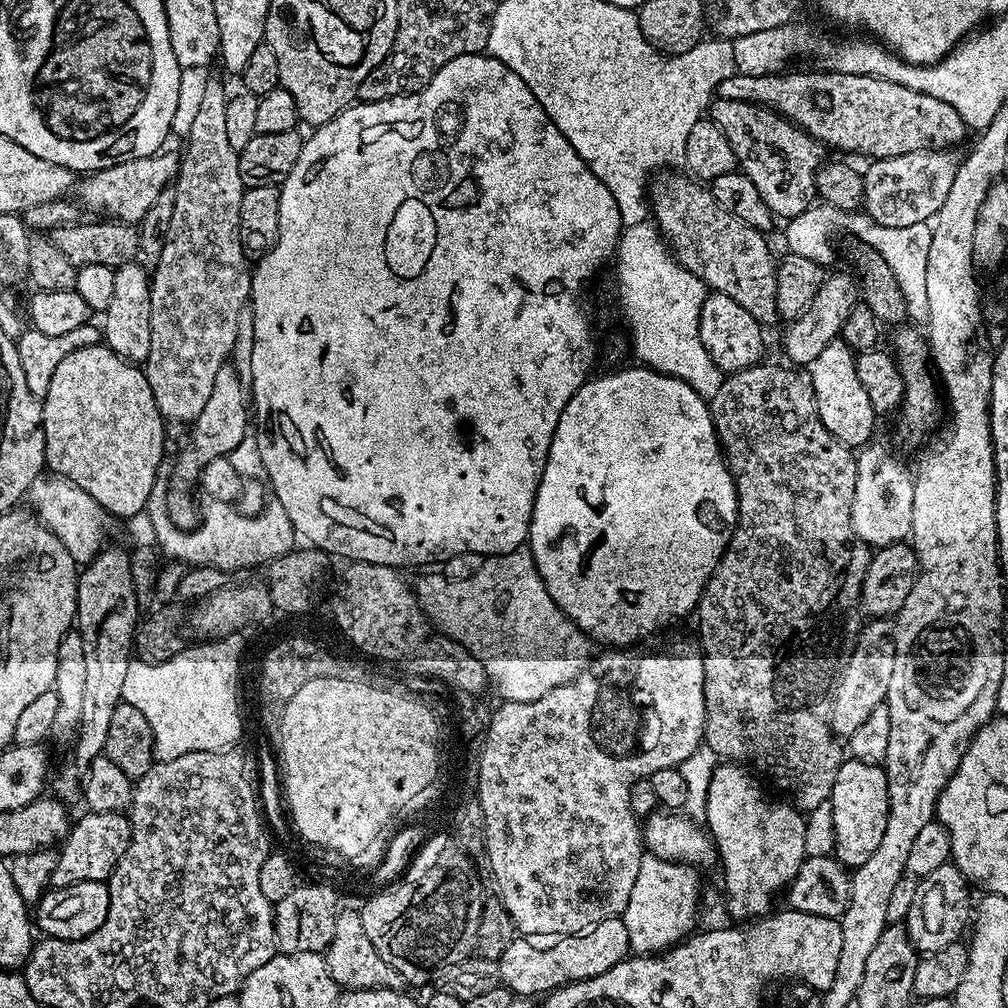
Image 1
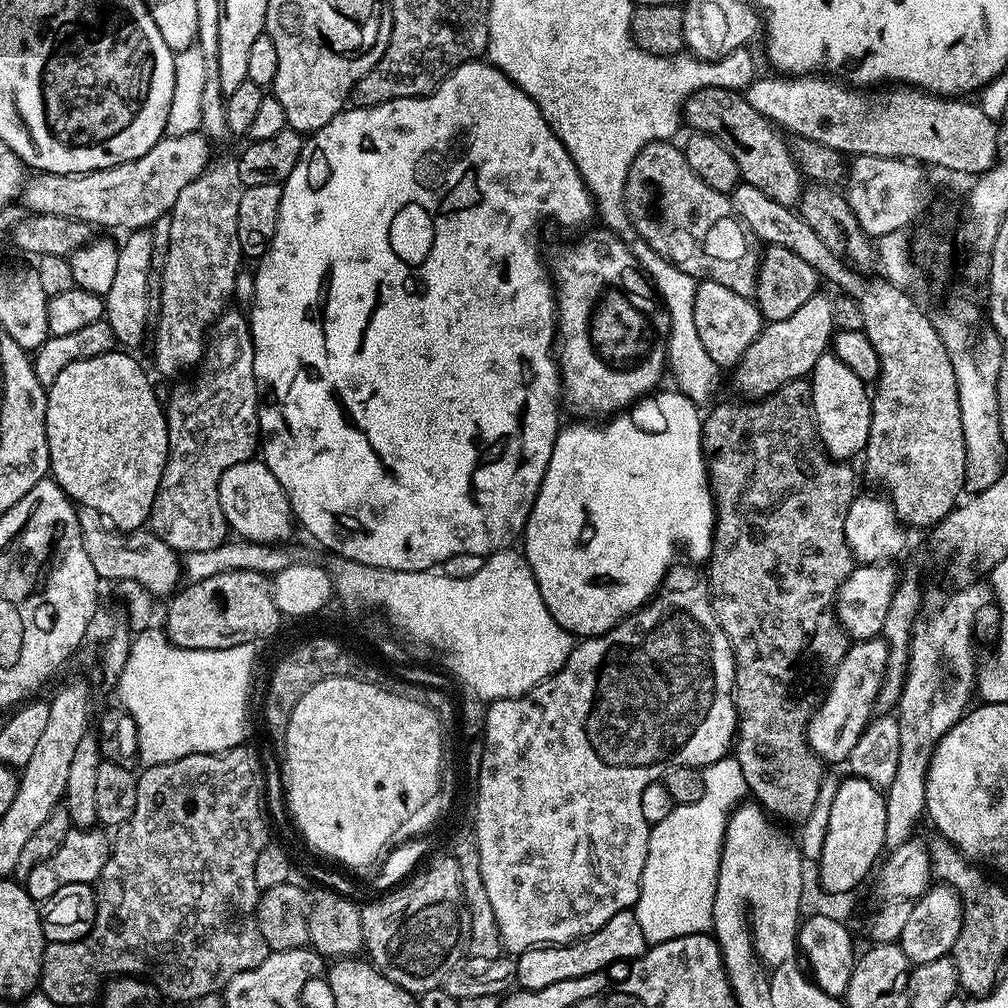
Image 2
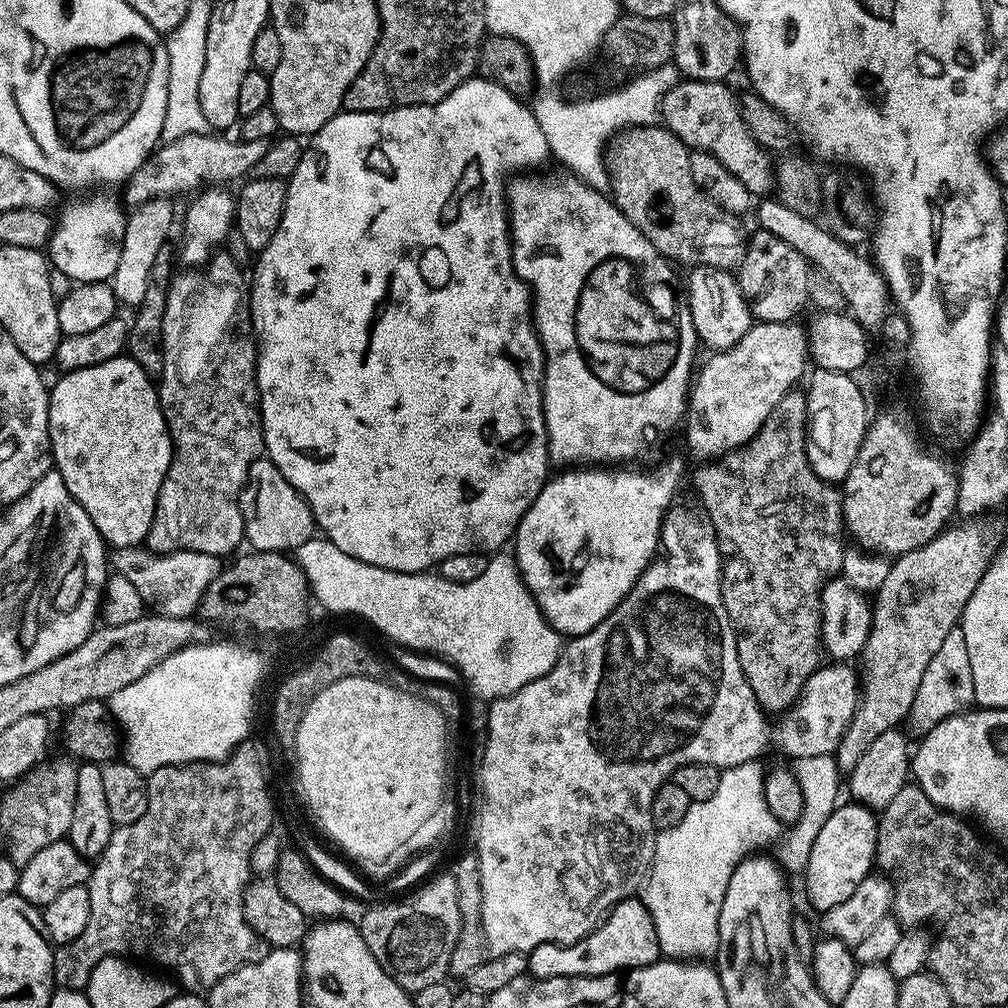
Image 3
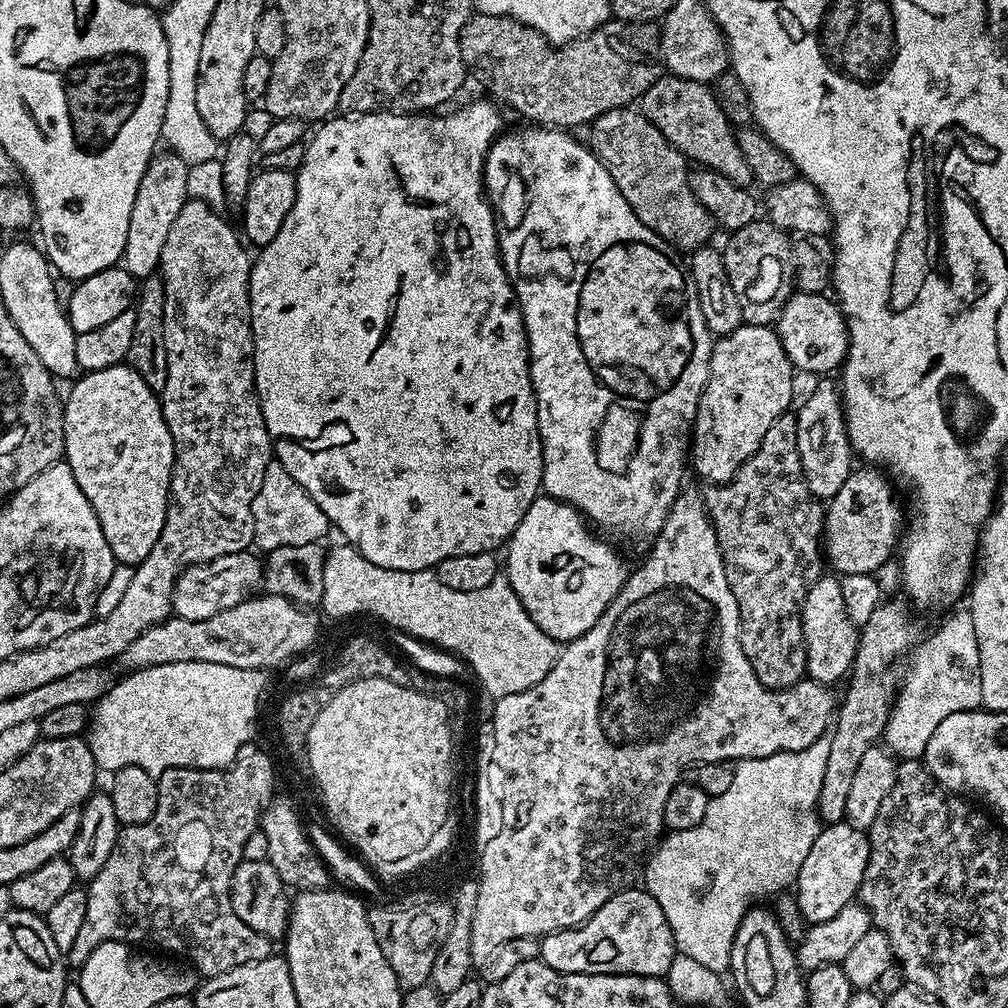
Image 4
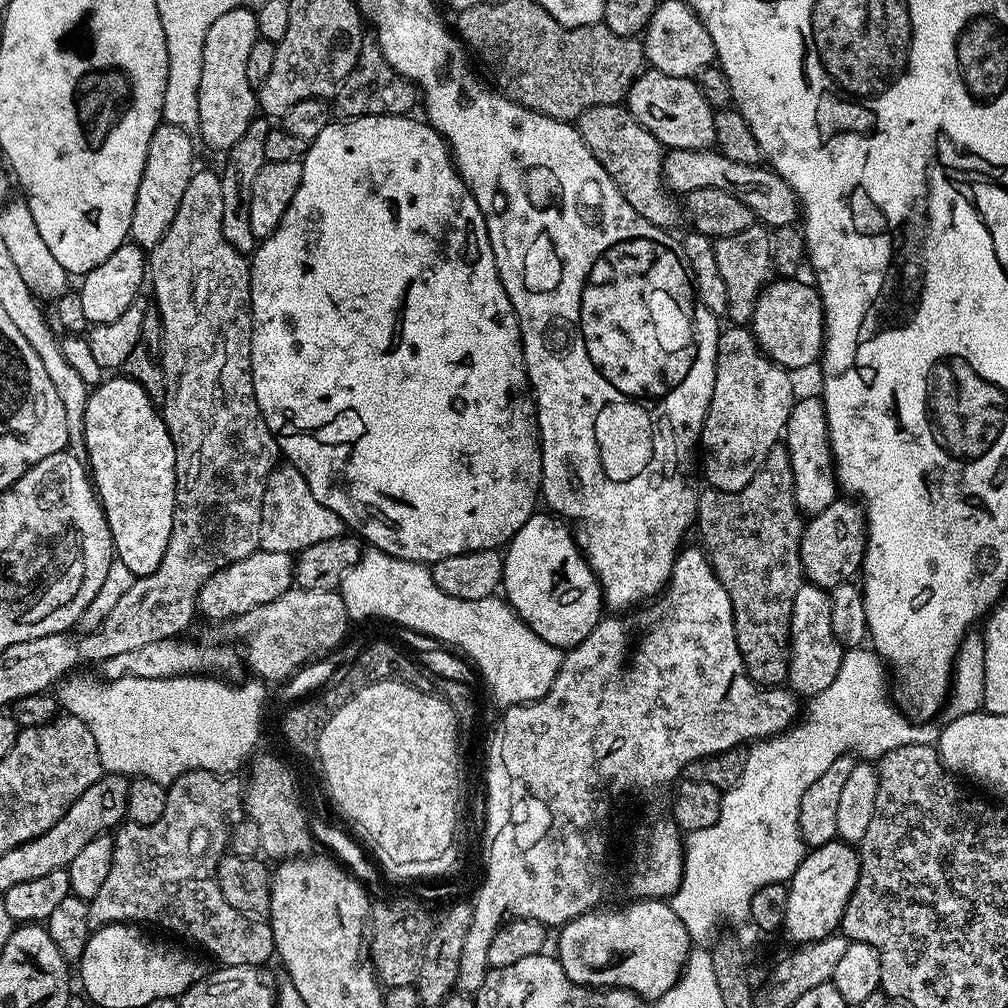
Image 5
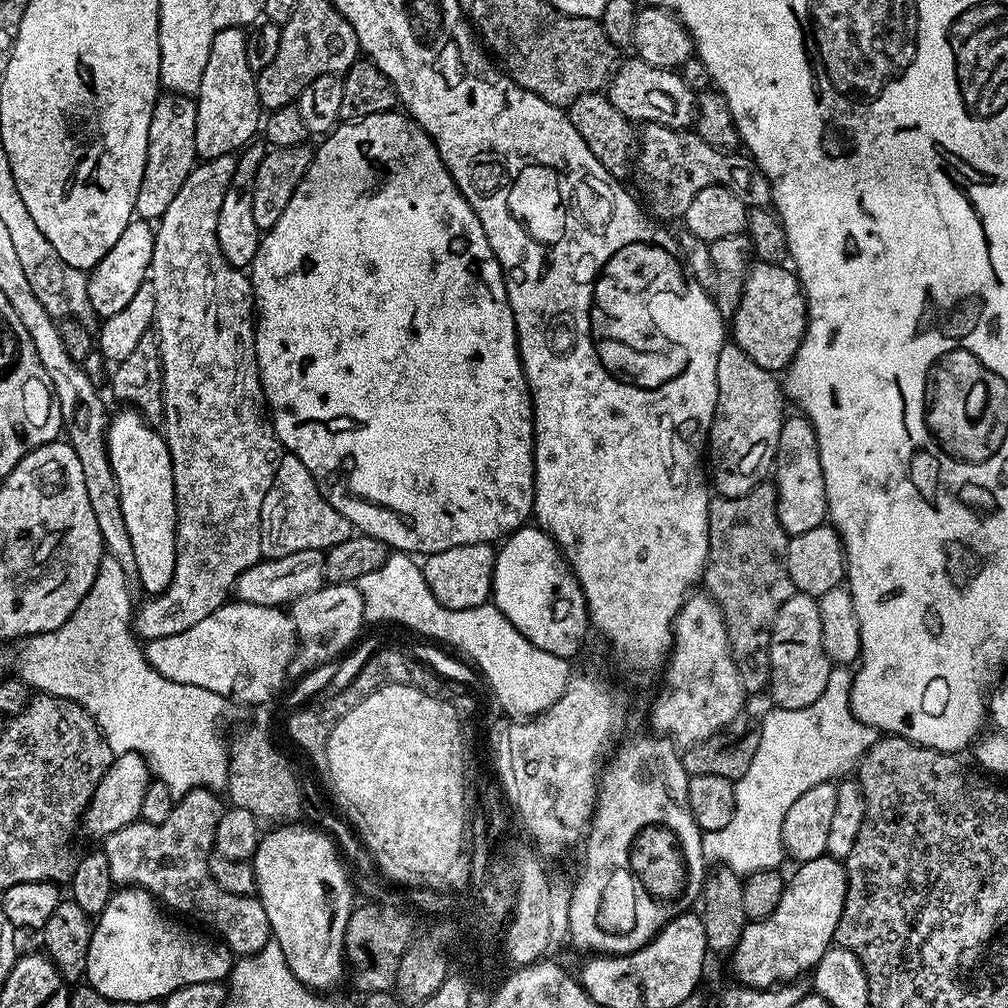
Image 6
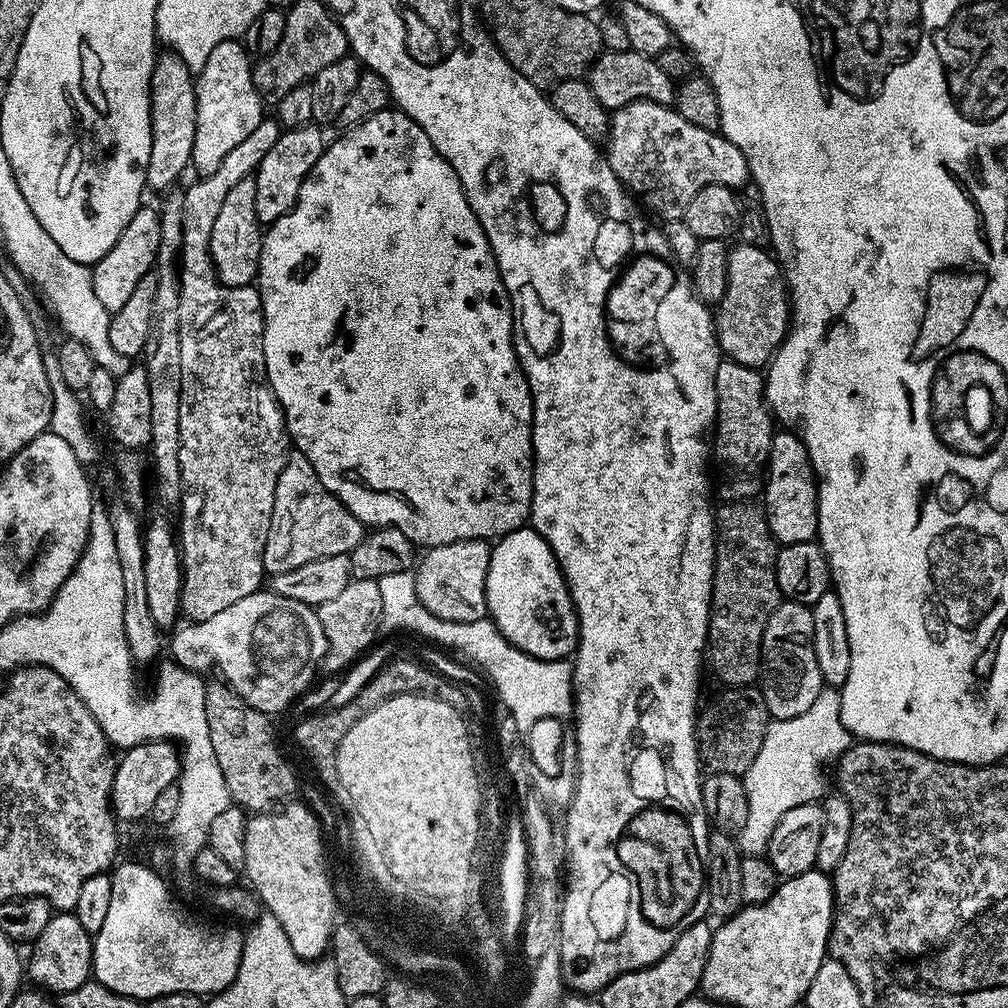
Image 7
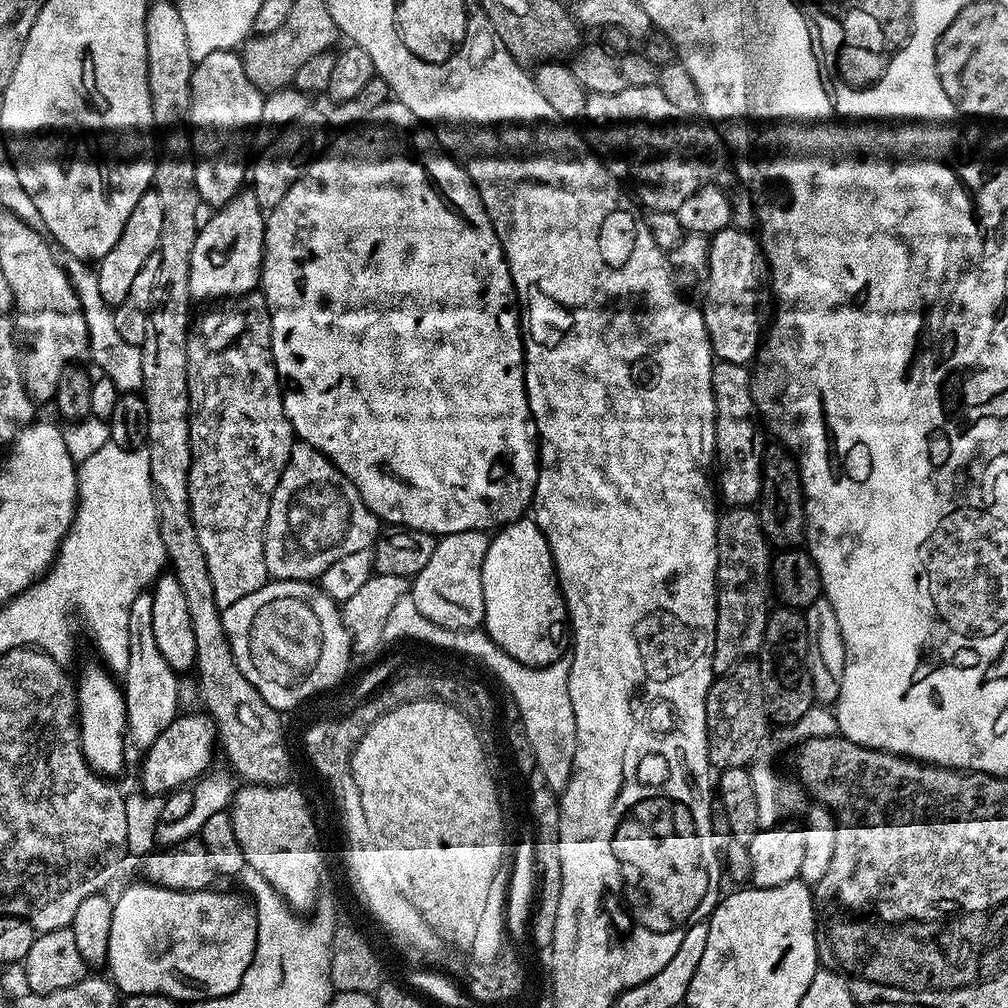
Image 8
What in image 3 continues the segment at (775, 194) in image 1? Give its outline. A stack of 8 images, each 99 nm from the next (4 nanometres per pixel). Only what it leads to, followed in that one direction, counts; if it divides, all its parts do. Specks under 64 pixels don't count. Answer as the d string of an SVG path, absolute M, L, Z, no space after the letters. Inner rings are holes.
M681 79L679 84L673 86L662 98L660 103L660 120L663 127L669 128L676 137L694 152L705 152L714 154L746 190L750 190L753 197L764 198L773 191L774 188L774 160L769 153L765 152L764 147L746 130L746 122L742 122L740 105L737 93L728 89L727 83L718 80L690 80Z

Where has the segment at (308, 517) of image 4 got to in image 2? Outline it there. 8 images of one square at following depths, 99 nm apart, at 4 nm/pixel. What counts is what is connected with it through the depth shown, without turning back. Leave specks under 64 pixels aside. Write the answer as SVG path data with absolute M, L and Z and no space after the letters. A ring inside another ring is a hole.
M263 459L243 460L230 466L230 470L226 470L218 482L218 496L228 527L237 537L268 545L292 540L294 517L288 495L286 490L282 490L282 482L270 474Z

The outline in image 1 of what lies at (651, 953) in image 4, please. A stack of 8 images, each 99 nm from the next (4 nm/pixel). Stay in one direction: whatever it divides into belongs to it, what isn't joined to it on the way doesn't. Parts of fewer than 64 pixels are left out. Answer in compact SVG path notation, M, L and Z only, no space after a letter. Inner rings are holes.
M620 916L606 918L598 922L588 931L574 936L561 936L549 948L539 948L539 943L533 942L528 938L518 938L506 946L506 950L499 958L500 965L500 983L503 987L509 988L517 997L520 998L538 998L545 994L556 991L557 988L563 988L565 984L574 984L578 980L589 980L598 974L606 974L618 962L626 959L630 952L630 934L626 932L626 926Z

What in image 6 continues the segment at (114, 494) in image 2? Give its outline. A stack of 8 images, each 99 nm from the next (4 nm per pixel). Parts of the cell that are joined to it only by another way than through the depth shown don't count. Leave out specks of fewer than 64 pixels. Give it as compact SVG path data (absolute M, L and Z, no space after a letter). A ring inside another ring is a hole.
M124 410L111 417L108 421L108 457L110 458L110 466L114 470L114 478L118 482L118 498L122 502L122 519L126 522L126 531L130 534L130 546L134 549L134 566L138 566L138 574L135 579L142 587L145 588L145 593L155 594L164 592L166 586L170 586L170 582L174 578L174 566L176 565L176 491L174 490L174 470L172 469L172 455L168 449L168 444L165 442L163 435L151 423L148 422L136 410Z

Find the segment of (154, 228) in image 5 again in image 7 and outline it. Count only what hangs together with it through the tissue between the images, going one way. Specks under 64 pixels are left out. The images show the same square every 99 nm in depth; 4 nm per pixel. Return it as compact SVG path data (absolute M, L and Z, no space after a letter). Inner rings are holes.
M168 50L157 55L156 65L152 67L152 149L150 150L150 162L146 170L148 179L147 187L159 194L169 191L168 188L188 168L192 160L192 151L198 147L196 138L196 80L194 73L188 69L186 62L178 58L176 53Z

